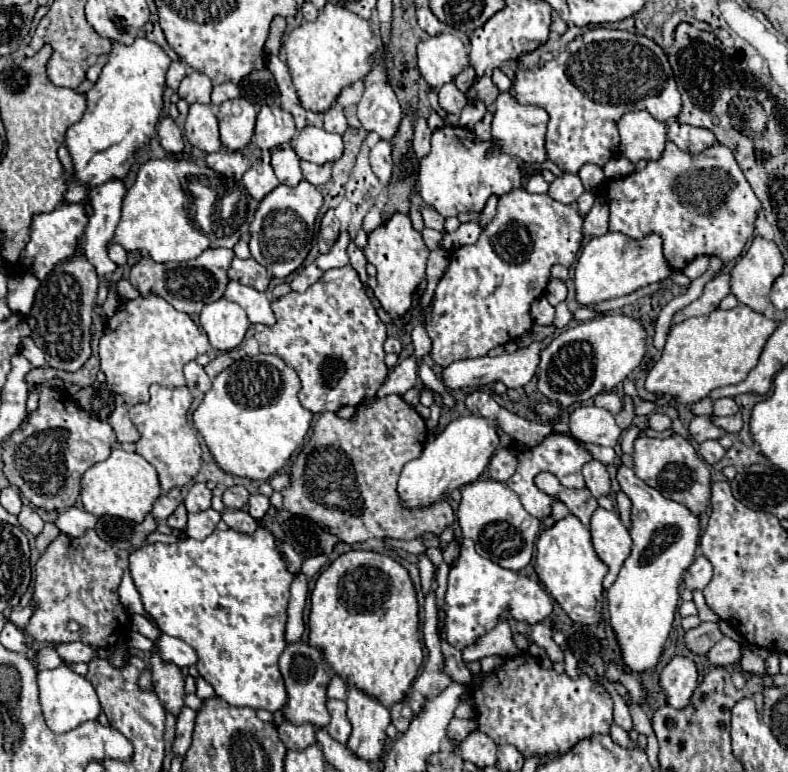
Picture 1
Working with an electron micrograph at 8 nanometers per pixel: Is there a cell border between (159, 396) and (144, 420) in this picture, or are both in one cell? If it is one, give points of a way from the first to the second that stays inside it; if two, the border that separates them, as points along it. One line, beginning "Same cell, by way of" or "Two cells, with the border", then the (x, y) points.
Same cell, by way of (157, 413)

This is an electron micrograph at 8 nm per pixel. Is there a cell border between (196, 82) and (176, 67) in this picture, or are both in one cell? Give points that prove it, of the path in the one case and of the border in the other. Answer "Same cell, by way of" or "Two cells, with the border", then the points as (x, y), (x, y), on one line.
Two cells, with the border (177, 92), (179, 84), (182, 82), (182, 79), (184, 79), (184, 77), (186, 76), (188, 67)

